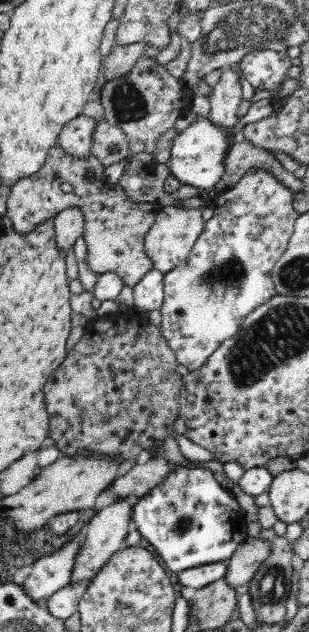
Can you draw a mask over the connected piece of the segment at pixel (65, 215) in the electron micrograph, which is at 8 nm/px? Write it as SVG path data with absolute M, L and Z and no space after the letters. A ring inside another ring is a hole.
M70 206L54 216L56 244L64 254L72 247L83 233L84 216L78 206Z

